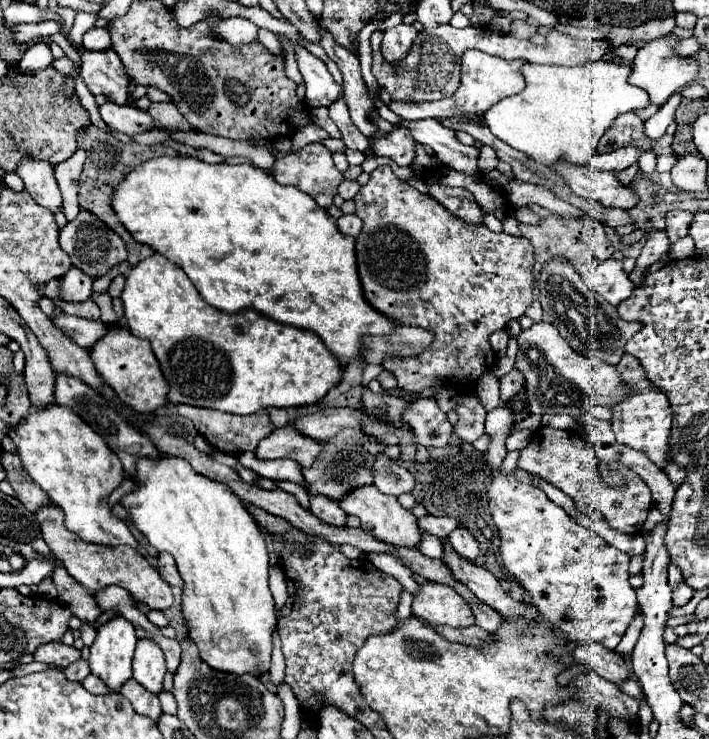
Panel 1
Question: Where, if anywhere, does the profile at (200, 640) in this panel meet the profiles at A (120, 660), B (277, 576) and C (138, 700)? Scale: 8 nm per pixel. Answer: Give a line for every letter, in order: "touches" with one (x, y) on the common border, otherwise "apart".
A: apart
B: touches (271, 591)
C: apart

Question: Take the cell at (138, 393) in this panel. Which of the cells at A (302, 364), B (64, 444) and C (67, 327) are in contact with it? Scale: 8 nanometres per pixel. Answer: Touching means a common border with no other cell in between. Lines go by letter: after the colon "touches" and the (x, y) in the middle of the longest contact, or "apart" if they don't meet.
A: touches (155, 357)
B: apart
C: touches (98, 339)

